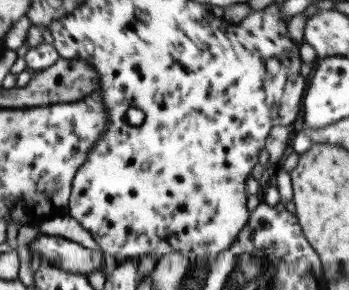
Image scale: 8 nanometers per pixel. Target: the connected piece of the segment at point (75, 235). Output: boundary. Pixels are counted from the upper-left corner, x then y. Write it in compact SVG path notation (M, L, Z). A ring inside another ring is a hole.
M68 215L43 220L38 227L38 232L41 234L63 237L69 241L78 243L81 247L85 247L85 249L101 251L101 253L103 253L99 245L93 241L91 234L85 231L75 219Z

